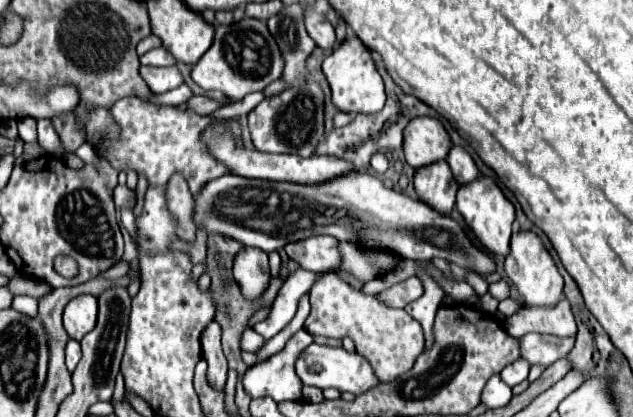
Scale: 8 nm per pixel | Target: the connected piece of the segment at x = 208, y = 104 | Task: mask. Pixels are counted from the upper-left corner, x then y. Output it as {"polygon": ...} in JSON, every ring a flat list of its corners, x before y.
{"polygon":[[192,97,192,99,188,101,188,107,190,107,192,111,200,113,200,115,212,115,216,109,224,107,226,103,230,103,230,101,228,101,228,99,226,99,226,101,214,101,214,99,210,99,210,97]]}

